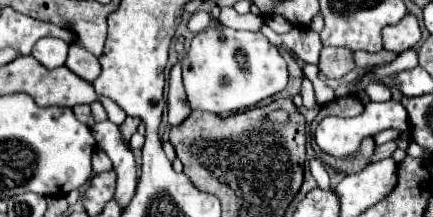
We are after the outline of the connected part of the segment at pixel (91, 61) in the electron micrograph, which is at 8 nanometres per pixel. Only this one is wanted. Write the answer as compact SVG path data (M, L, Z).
M70 44L68 48L68 60L66 66L80 76L86 82L92 82L94 78L98 78L100 74L100 66L98 66L98 58L94 54L90 54L86 48L82 48L80 44Z

